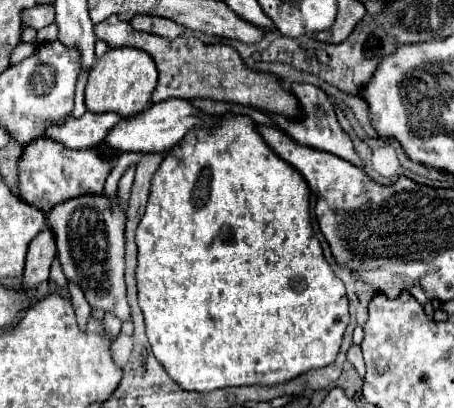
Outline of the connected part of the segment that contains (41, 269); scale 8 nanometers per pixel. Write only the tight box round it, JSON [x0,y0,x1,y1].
[18,230,56,288]

